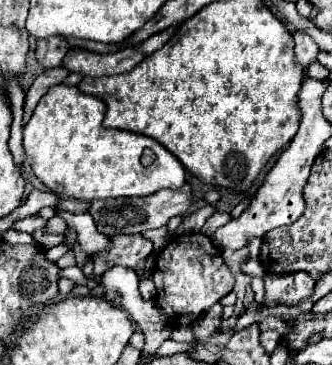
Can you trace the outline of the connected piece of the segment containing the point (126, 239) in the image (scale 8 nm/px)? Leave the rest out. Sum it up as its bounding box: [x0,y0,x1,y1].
[93,234,153,276]

